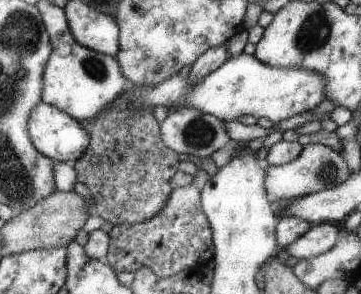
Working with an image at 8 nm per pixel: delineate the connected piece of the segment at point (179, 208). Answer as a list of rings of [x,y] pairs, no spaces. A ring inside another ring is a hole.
[[[193,183],[175,189],[170,202],[156,218],[144,223],[114,225],[109,236],[112,240],[106,260],[116,273],[136,273],[138,268],[150,266],[158,276],[170,277],[184,268],[195,268],[214,258],[213,231],[202,207],[202,188]]]

